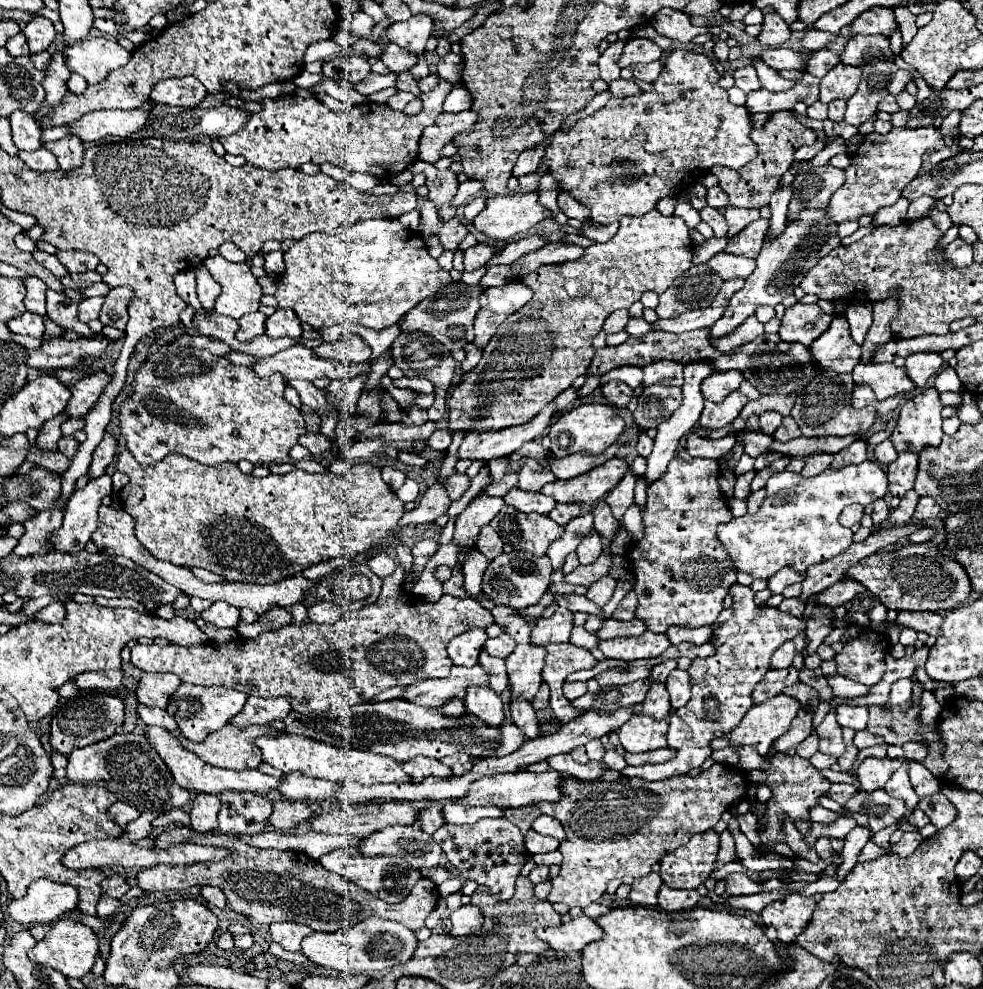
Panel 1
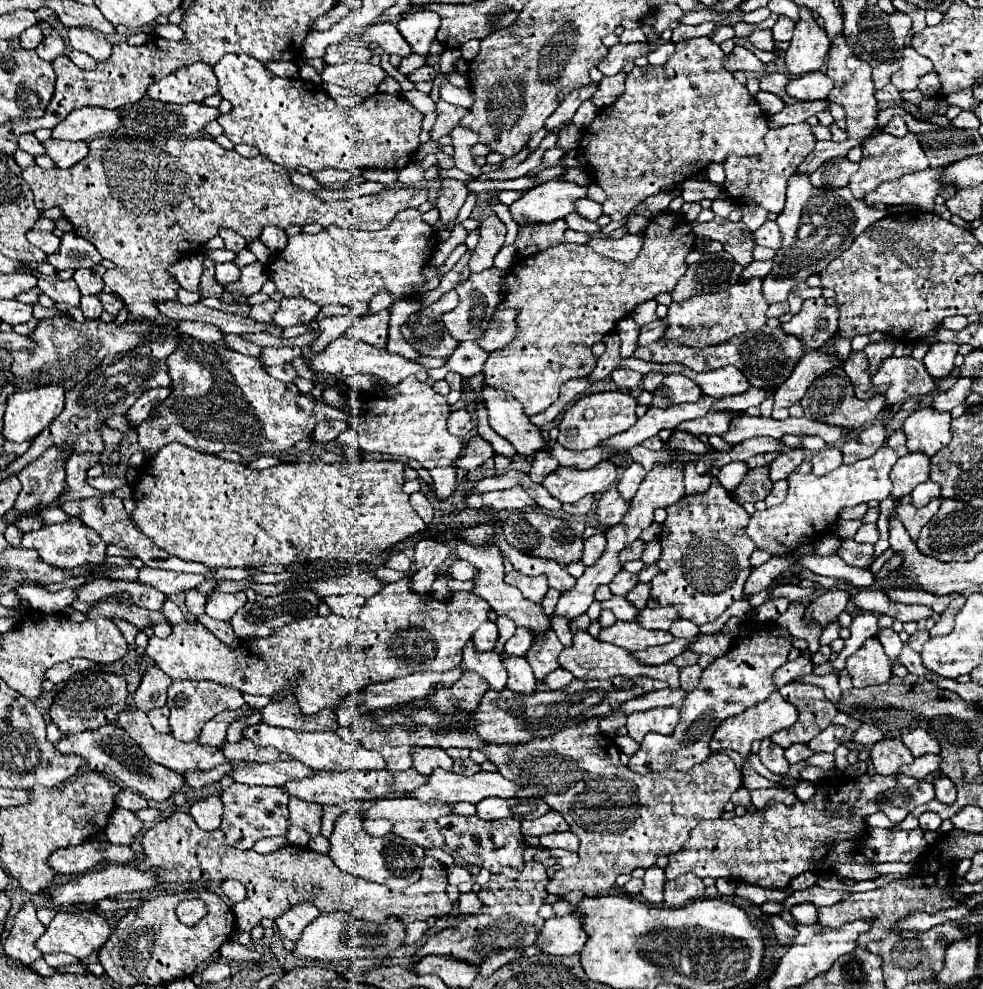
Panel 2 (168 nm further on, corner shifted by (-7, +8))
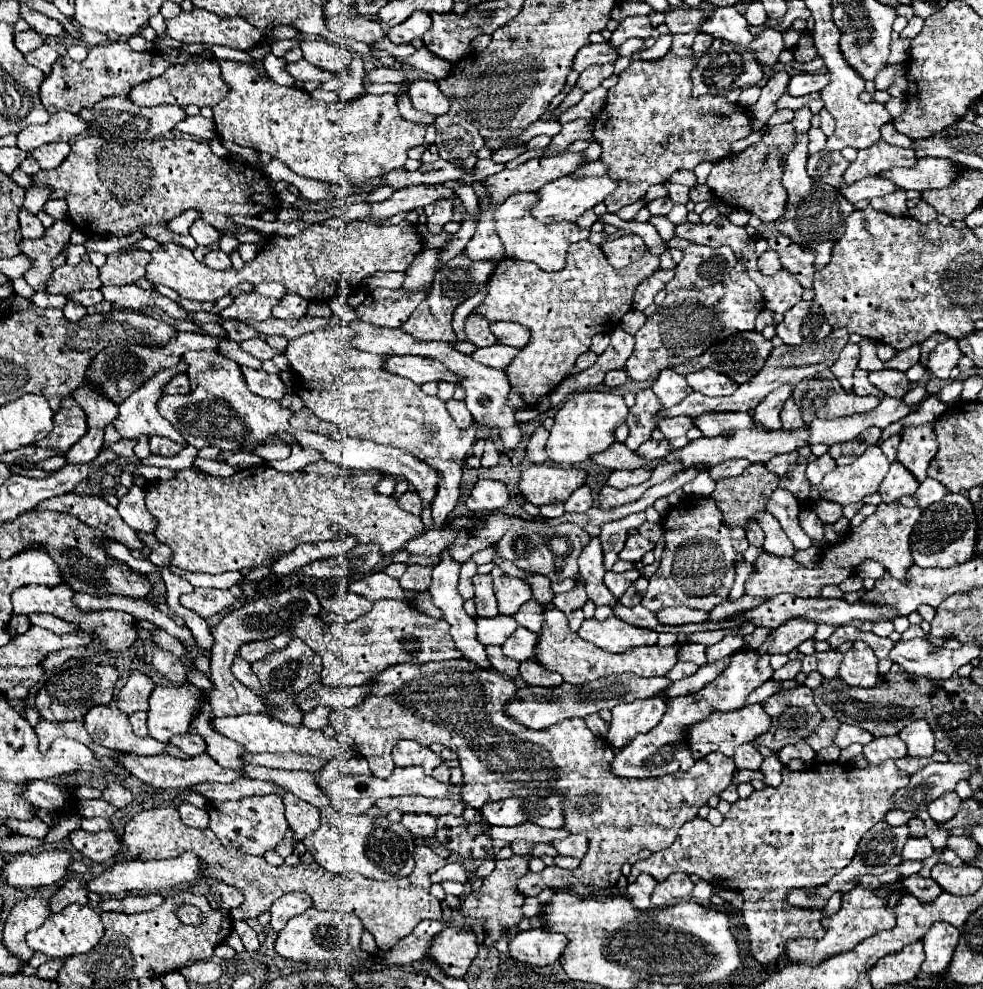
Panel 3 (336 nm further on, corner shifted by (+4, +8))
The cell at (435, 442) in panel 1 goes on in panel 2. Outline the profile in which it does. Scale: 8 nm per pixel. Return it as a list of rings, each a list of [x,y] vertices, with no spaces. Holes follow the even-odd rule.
[[[459,409],[459,411],[453,411],[447,419],[447,429],[449,433],[453,435],[459,435],[459,437],[467,437],[471,433],[471,429],[475,427],[473,423],[473,417],[467,409]]]

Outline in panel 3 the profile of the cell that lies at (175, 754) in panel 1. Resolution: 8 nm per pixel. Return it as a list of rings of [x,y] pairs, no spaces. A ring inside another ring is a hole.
[[[114,703],[92,707],[84,715],[84,727],[98,745],[104,745],[114,751],[134,751],[138,755],[168,753],[172,757],[184,757],[172,745],[164,745],[150,737],[134,735],[130,729],[130,723],[128,723],[128,715],[118,711],[118,707]]]

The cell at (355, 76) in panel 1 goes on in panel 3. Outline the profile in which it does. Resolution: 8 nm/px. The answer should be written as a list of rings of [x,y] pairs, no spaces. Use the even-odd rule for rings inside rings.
[[[300,39],[300,49],[304,53],[304,59],[310,61],[314,67],[330,71],[330,73],[344,73],[350,67],[352,55],[350,51],[316,39]]]

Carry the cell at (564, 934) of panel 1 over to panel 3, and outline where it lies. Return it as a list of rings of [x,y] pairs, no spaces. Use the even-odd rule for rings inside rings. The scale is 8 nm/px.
[[[530,929],[510,939],[510,957],[528,965],[552,965],[560,959],[566,947],[566,935],[550,933],[546,929]]]

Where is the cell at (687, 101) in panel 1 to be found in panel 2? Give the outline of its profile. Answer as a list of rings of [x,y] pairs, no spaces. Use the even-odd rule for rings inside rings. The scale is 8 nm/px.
[[[711,37],[679,41],[675,43],[675,53],[665,65],[633,67],[633,71],[627,73],[625,93],[613,105],[601,109],[597,119],[589,125],[587,133],[579,141],[579,151],[587,161],[593,183],[607,195],[603,213],[609,215],[611,221],[621,221],[647,197],[691,179],[705,171],[709,163],[723,163],[731,153],[753,157],[765,151],[763,137],[769,131],[767,115],[745,85],[733,79],[723,61],[725,53],[715,41],[711,41]]]

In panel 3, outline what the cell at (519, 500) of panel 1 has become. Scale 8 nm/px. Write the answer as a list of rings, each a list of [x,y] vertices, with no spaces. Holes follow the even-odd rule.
[[[482,479],[474,485],[470,497],[466,499],[466,507],[470,511],[496,511],[508,503],[510,495],[506,485],[500,481]]]

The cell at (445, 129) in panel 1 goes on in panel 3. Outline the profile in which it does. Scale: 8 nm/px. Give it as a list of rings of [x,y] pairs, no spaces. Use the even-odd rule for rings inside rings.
[[[414,81],[410,85],[410,99],[414,109],[428,111],[432,115],[444,115],[450,109],[450,101],[442,95],[434,81]]]

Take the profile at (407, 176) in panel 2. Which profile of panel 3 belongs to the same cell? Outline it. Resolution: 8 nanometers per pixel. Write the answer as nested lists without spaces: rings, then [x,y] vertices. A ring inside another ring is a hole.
[[[381,187],[375,190],[374,192],[371,192],[365,202],[368,204],[381,202],[390,198],[393,193],[394,190],[391,187]]]

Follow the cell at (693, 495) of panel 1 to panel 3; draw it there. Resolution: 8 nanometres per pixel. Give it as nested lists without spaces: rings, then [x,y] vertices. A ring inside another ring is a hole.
[[[686,499],[668,513],[664,523],[664,539],[666,549],[642,599],[646,609],[660,611],[664,607],[686,605],[692,609],[712,611],[728,599],[736,577],[734,567],[744,559],[742,555],[750,545],[742,527],[726,527],[722,521],[722,511],[718,511],[712,499]]]

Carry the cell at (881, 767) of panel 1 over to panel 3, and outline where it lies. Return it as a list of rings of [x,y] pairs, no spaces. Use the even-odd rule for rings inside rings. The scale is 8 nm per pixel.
[[[898,735],[878,737],[872,743],[864,745],[864,755],[870,765],[884,763],[886,759],[900,759],[900,757],[906,757],[906,753],[908,753],[908,747],[906,743],[902,743]]]

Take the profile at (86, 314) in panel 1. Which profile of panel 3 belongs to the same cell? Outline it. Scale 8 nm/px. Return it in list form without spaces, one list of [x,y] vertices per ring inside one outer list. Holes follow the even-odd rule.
[[[70,301],[62,307],[62,311],[68,321],[80,321],[86,315],[86,307],[82,307],[80,303],[70,303]]]

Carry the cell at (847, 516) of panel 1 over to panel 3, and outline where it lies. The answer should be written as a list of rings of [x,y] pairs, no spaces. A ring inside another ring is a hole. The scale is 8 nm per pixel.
[[[818,501],[812,505],[812,509],[820,517],[820,521],[824,521],[824,523],[836,523],[842,517],[842,507],[838,507],[838,503]]]

